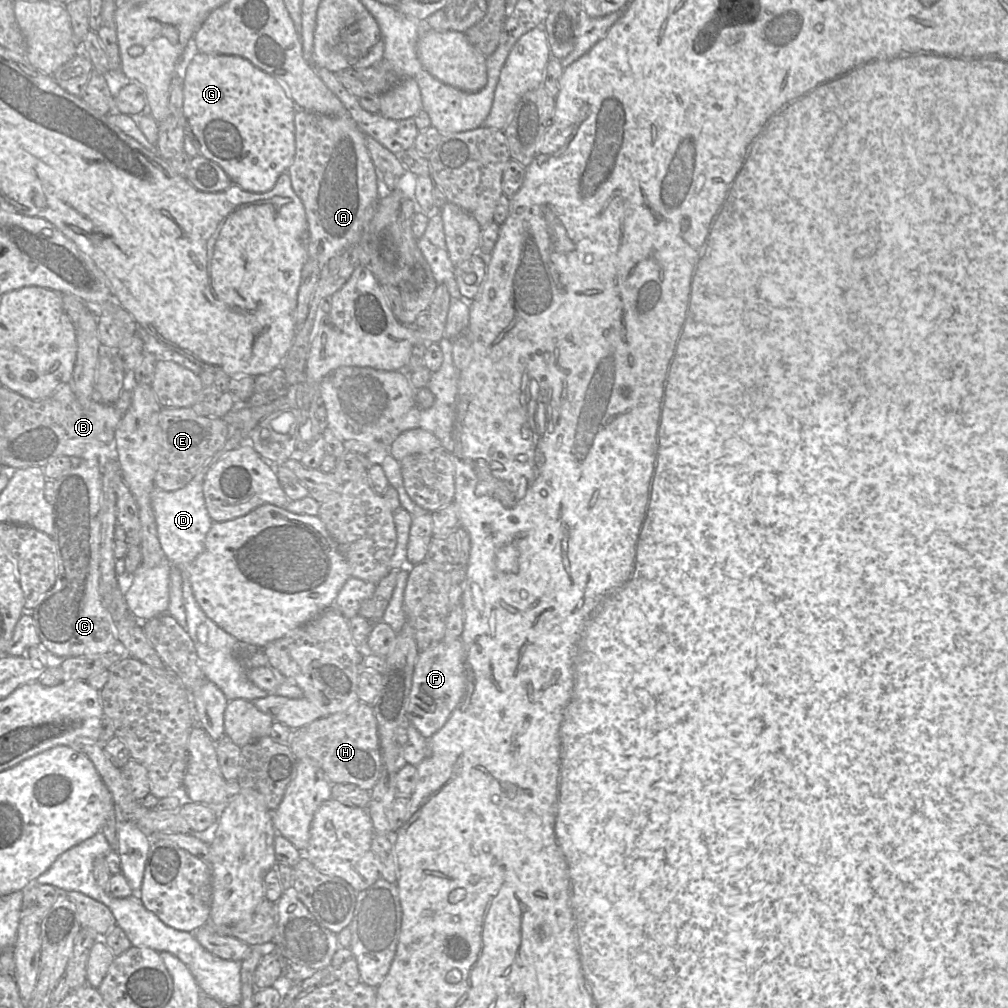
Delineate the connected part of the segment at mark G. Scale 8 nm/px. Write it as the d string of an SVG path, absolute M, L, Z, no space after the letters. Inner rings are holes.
M198 52L185 70L183 116L185 136L197 142L199 155L217 163L233 184L253 193L271 190L295 156L294 116L297 111L286 85L237 55Z

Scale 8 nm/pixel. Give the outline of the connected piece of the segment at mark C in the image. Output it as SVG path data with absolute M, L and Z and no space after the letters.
M97 458L84 460L79 467L70 470L55 481L55 503L53 505L54 525L53 540L57 546L57 575L53 587L38 599L35 608L30 612L34 620L40 643L54 656L59 658L77 657L85 655L100 655L112 651L118 639L117 630L111 615L103 603L100 595L100 541L101 541L101 496L102 496L102 474Z

